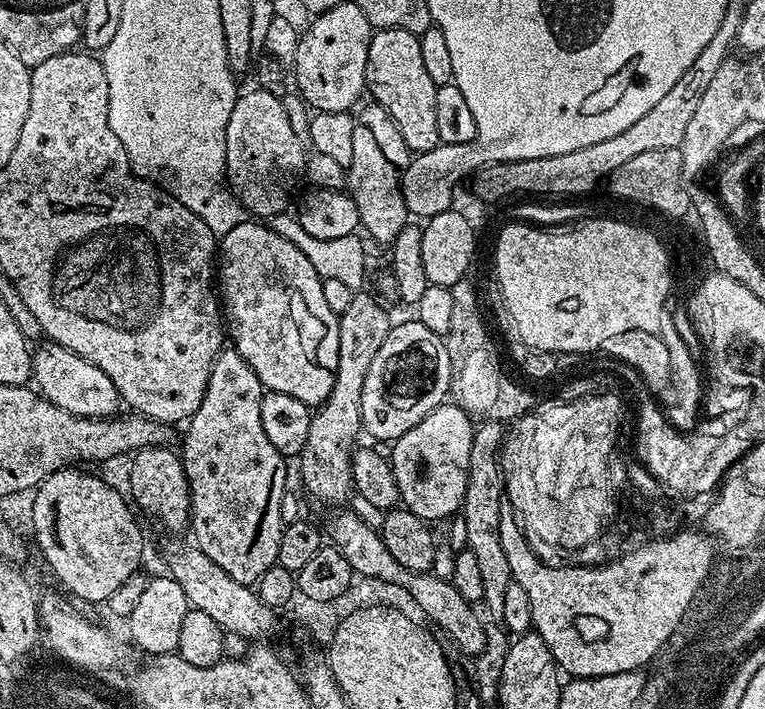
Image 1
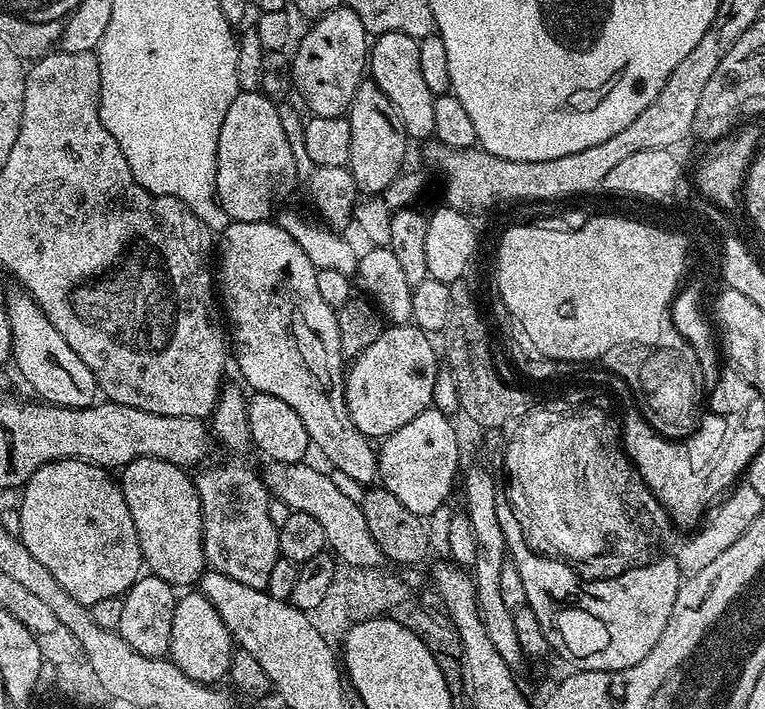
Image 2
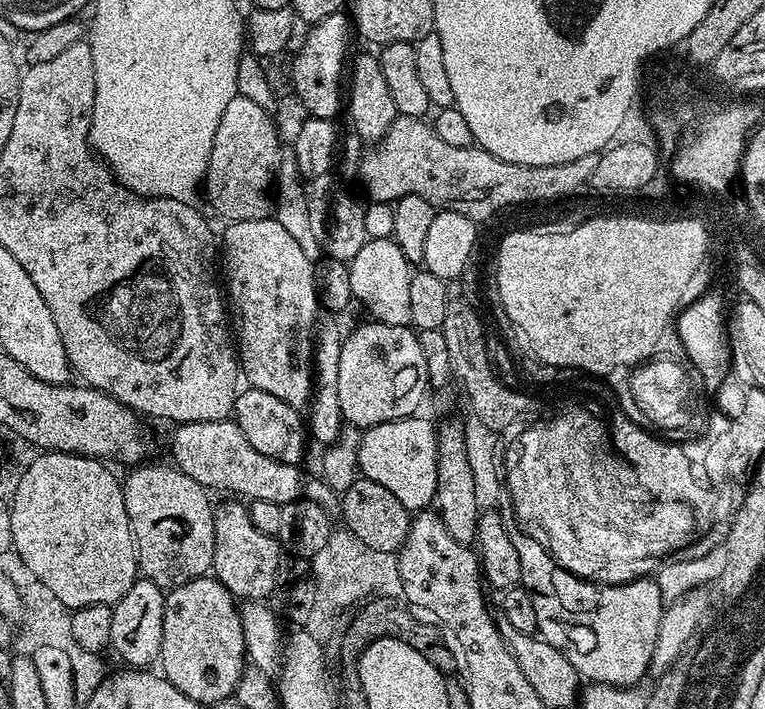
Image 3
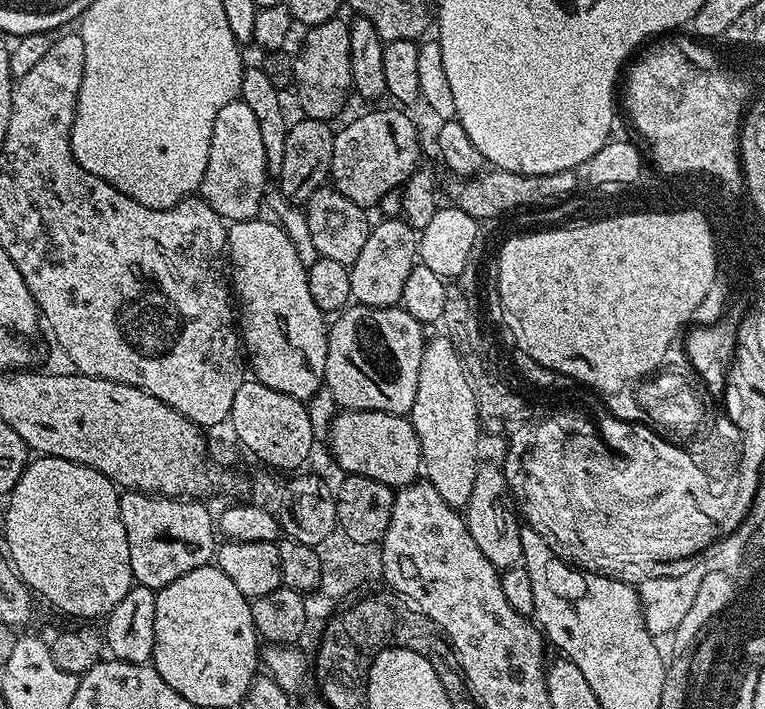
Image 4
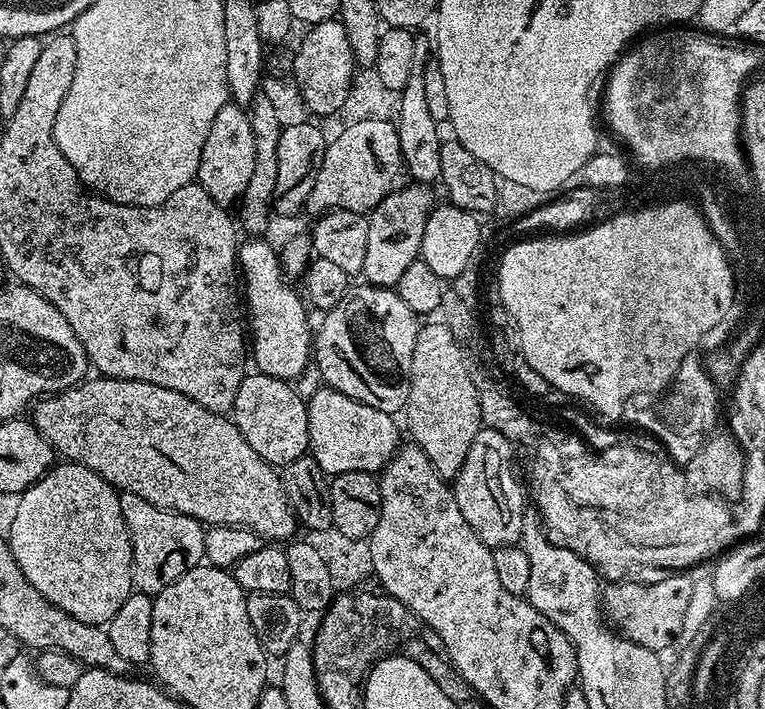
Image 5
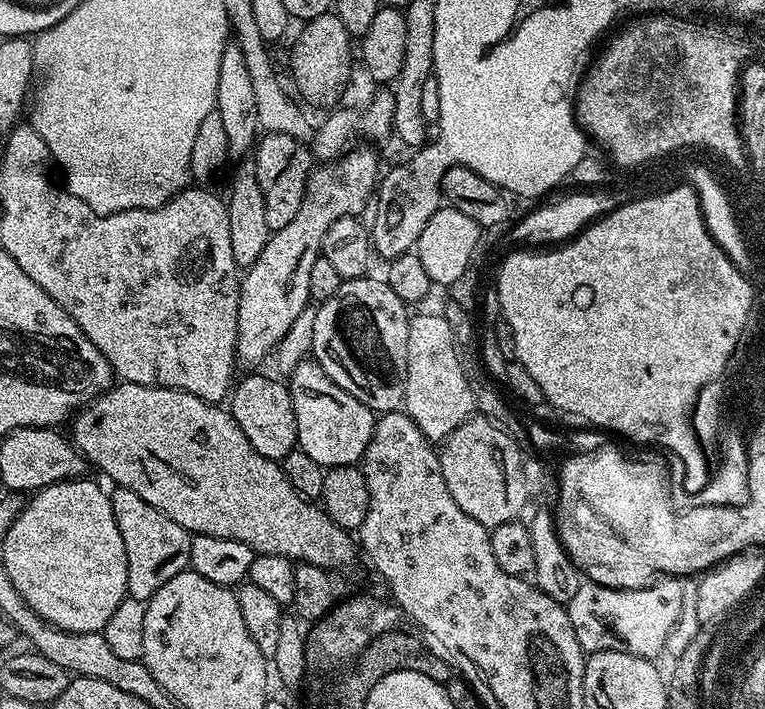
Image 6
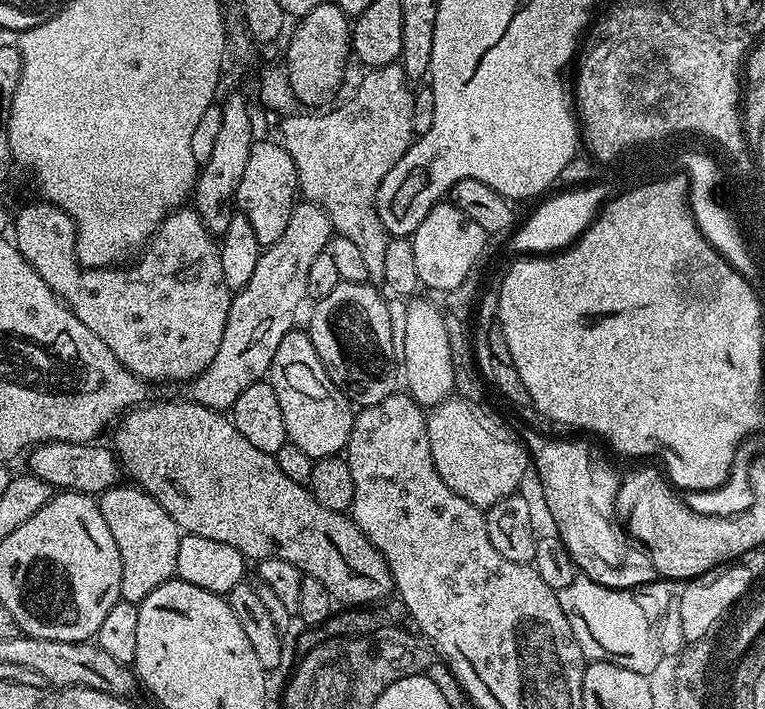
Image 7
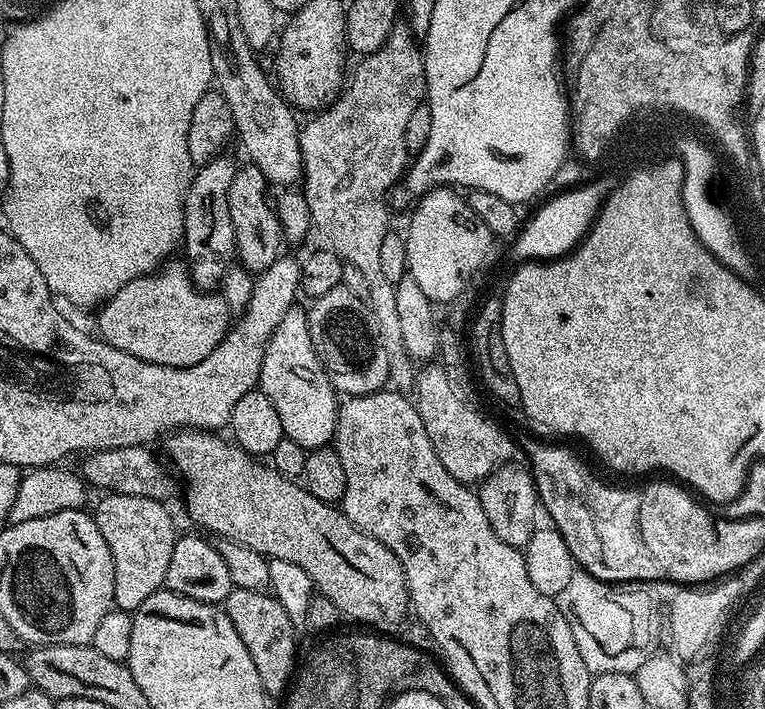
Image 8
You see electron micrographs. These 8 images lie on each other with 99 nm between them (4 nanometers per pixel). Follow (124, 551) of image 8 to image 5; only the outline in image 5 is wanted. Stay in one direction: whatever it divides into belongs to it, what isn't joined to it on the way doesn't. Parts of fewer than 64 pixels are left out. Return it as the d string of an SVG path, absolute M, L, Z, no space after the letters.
M120 492L122 518L132 543L132 582L135 591L155 594L170 582L186 574L204 560L205 525L193 516L171 512L138 498L138 494Z

